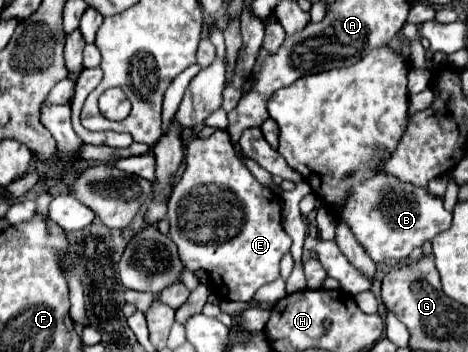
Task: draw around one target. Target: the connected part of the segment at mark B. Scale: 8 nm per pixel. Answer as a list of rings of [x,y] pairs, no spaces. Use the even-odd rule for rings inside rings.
[[[384,46],[376,48],[352,66],[302,76],[294,84],[274,92],[274,96],[268,100],[268,114],[278,122],[280,128],[280,156],[312,186],[320,198],[324,198],[328,206],[332,206],[334,214],[352,228],[354,236],[374,262],[408,258],[416,246],[432,240],[438,232],[448,230],[452,224],[452,214],[444,208],[442,200],[428,194],[426,188],[402,184],[394,176],[378,172],[386,162],[386,156],[396,148],[408,124],[408,72],[408,58]]]

